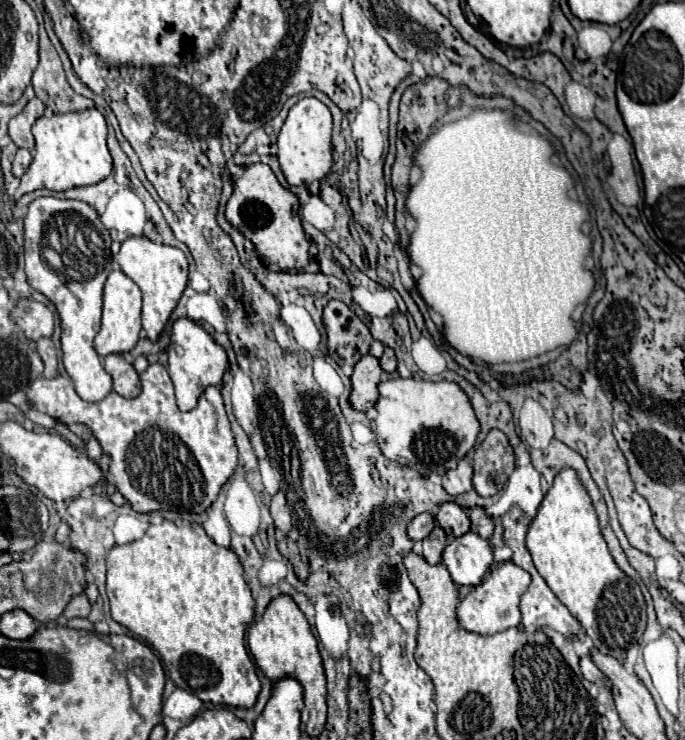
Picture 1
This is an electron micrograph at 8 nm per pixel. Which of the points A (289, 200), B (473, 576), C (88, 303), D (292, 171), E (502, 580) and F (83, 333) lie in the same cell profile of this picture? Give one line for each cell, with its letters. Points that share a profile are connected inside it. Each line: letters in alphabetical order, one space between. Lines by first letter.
A
B
C F
D
E

